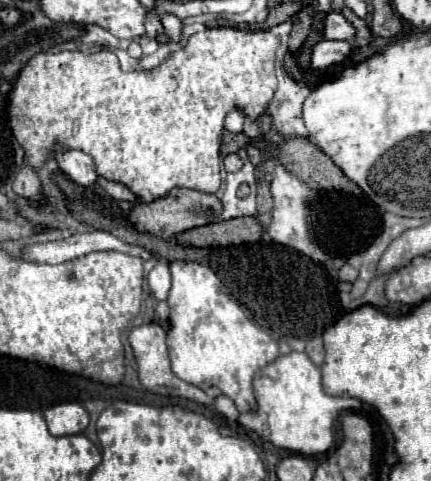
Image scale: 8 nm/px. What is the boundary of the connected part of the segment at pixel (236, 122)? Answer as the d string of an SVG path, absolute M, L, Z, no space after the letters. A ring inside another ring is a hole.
M234 110L226 116L226 122L224 122L224 128L230 130L230 132L242 132L242 122L244 122L244 116L240 110Z

